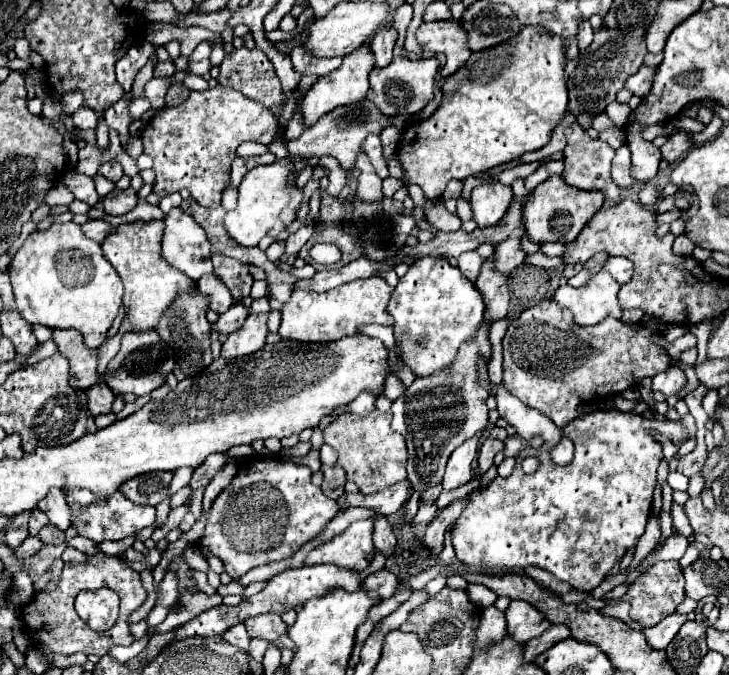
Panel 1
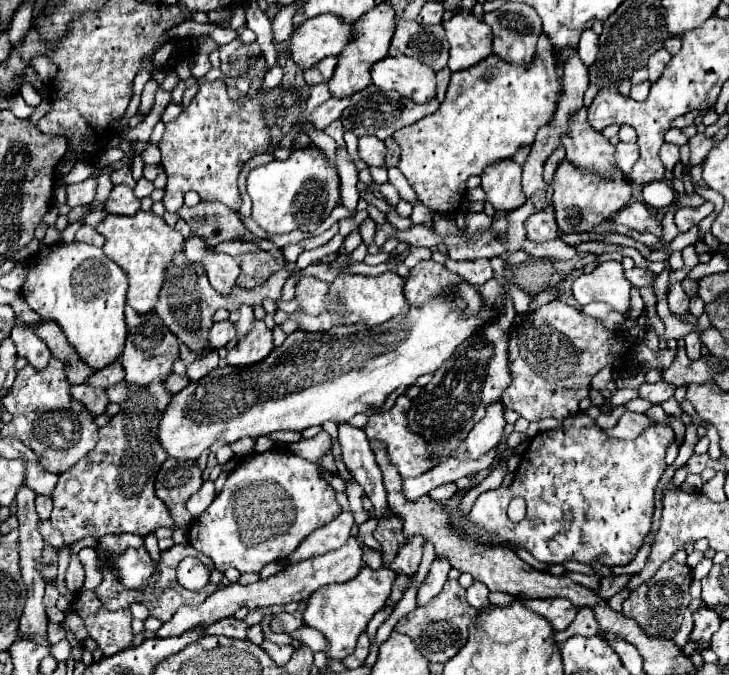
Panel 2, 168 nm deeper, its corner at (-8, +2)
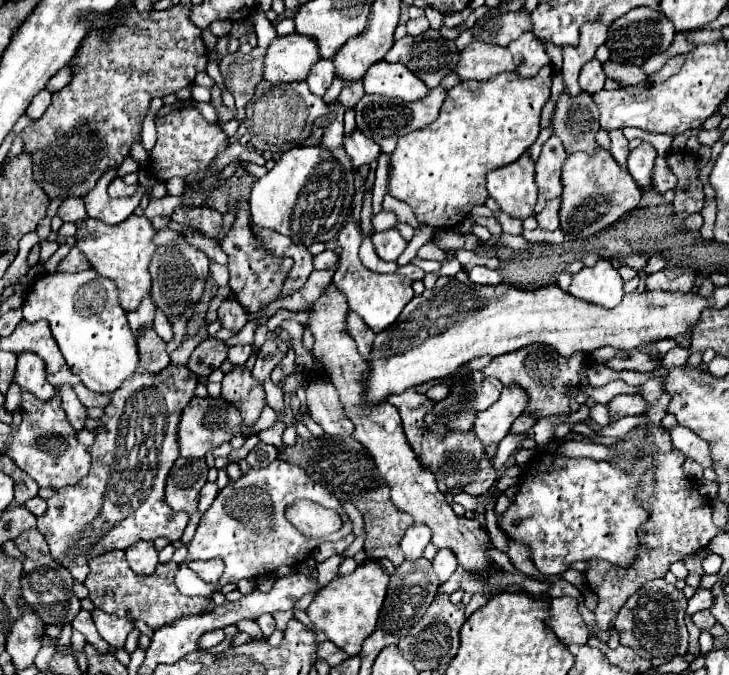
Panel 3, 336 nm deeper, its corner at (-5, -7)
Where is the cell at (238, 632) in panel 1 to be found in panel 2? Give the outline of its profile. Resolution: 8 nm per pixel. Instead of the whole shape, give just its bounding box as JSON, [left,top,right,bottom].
[206,617,248,639]

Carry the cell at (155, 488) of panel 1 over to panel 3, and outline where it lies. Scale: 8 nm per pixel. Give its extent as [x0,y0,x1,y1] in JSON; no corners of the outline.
[165,458,207,516]

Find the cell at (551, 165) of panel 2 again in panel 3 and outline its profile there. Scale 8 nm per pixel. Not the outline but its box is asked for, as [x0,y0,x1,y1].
[535,136,567,214]

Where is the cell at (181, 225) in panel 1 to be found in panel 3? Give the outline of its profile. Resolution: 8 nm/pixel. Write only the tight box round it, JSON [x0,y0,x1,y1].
[217,296,247,330]

